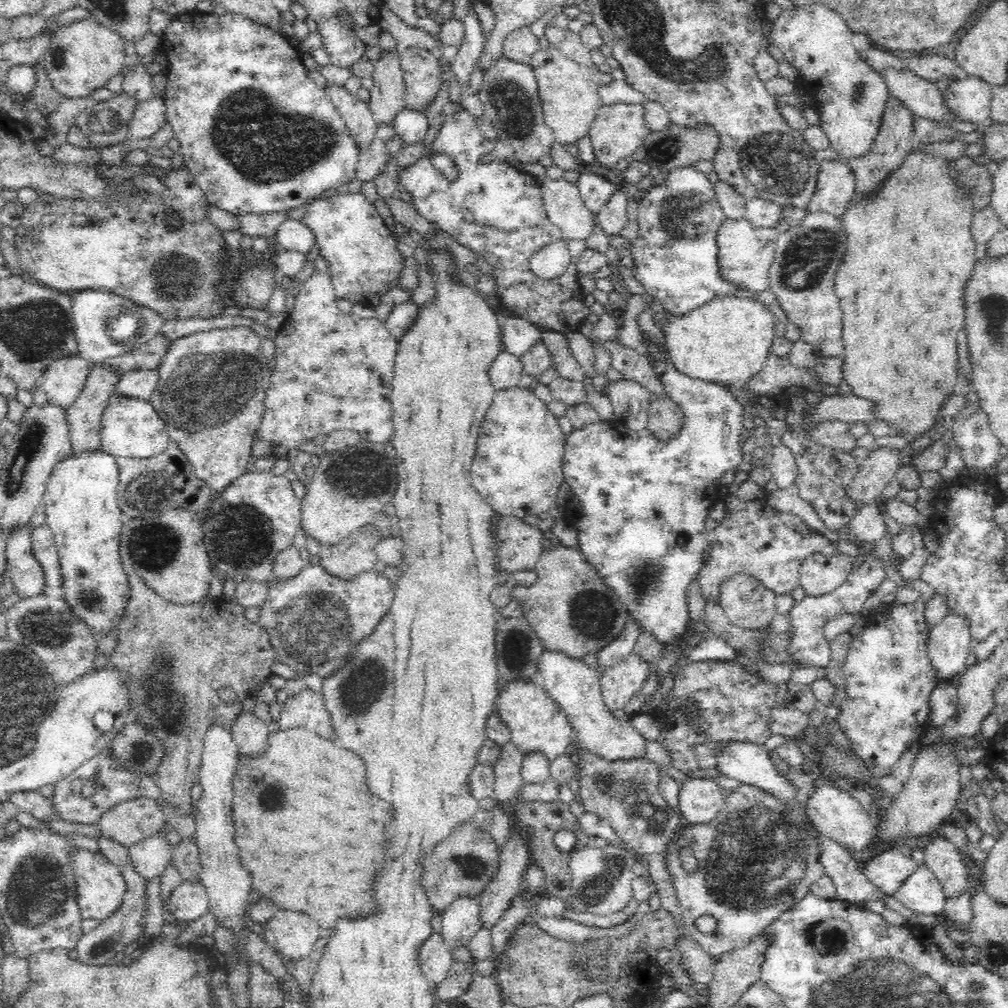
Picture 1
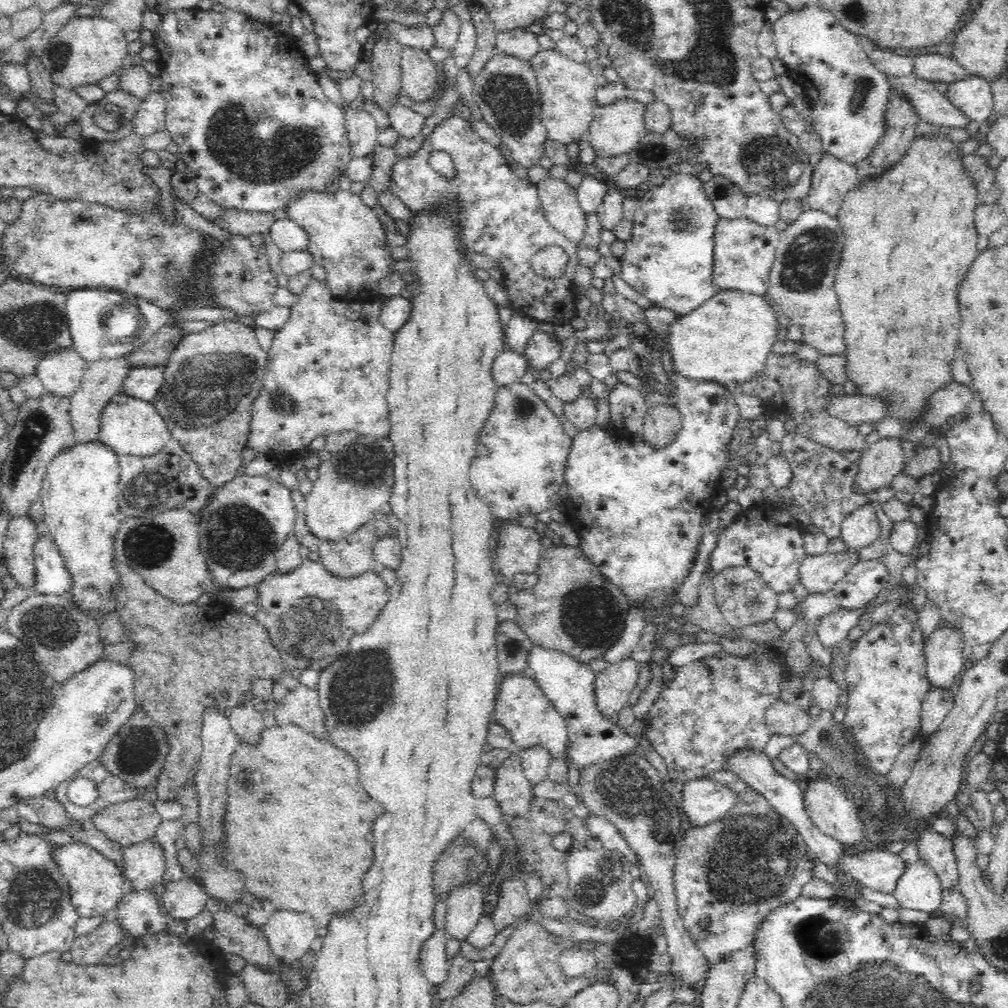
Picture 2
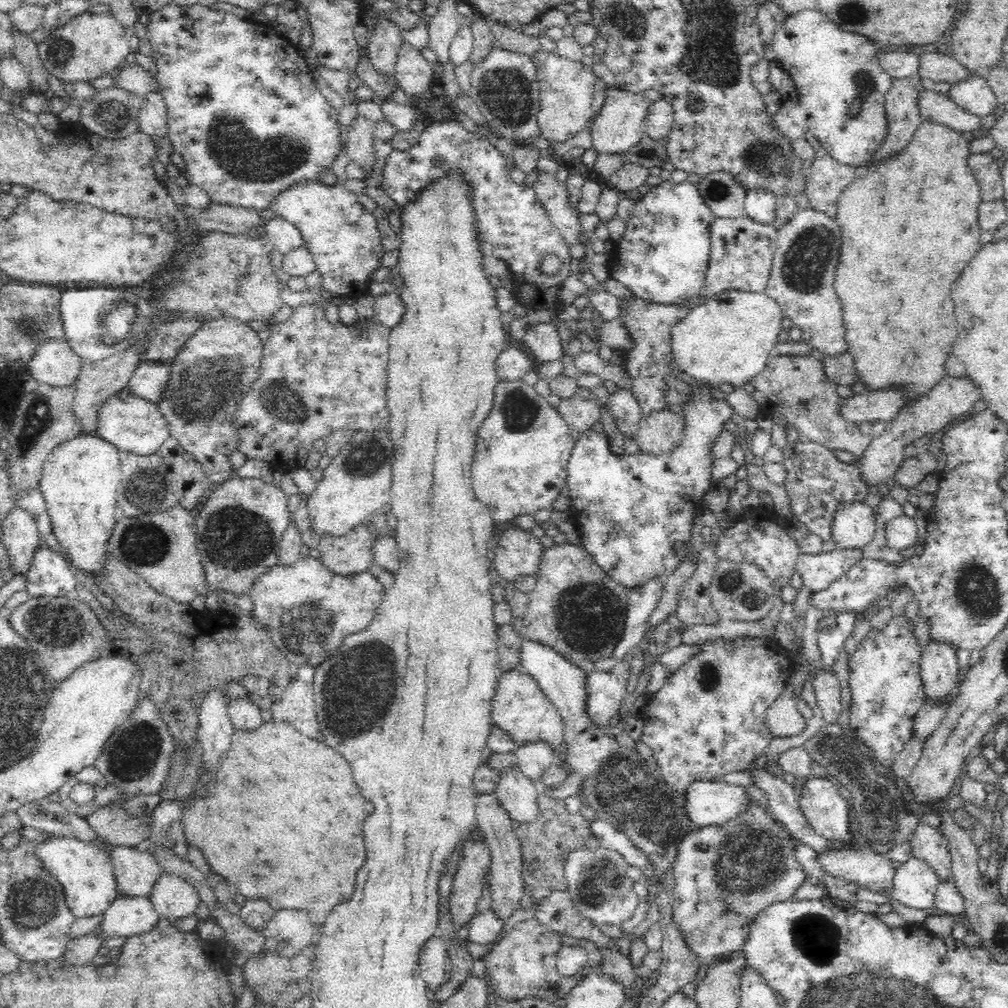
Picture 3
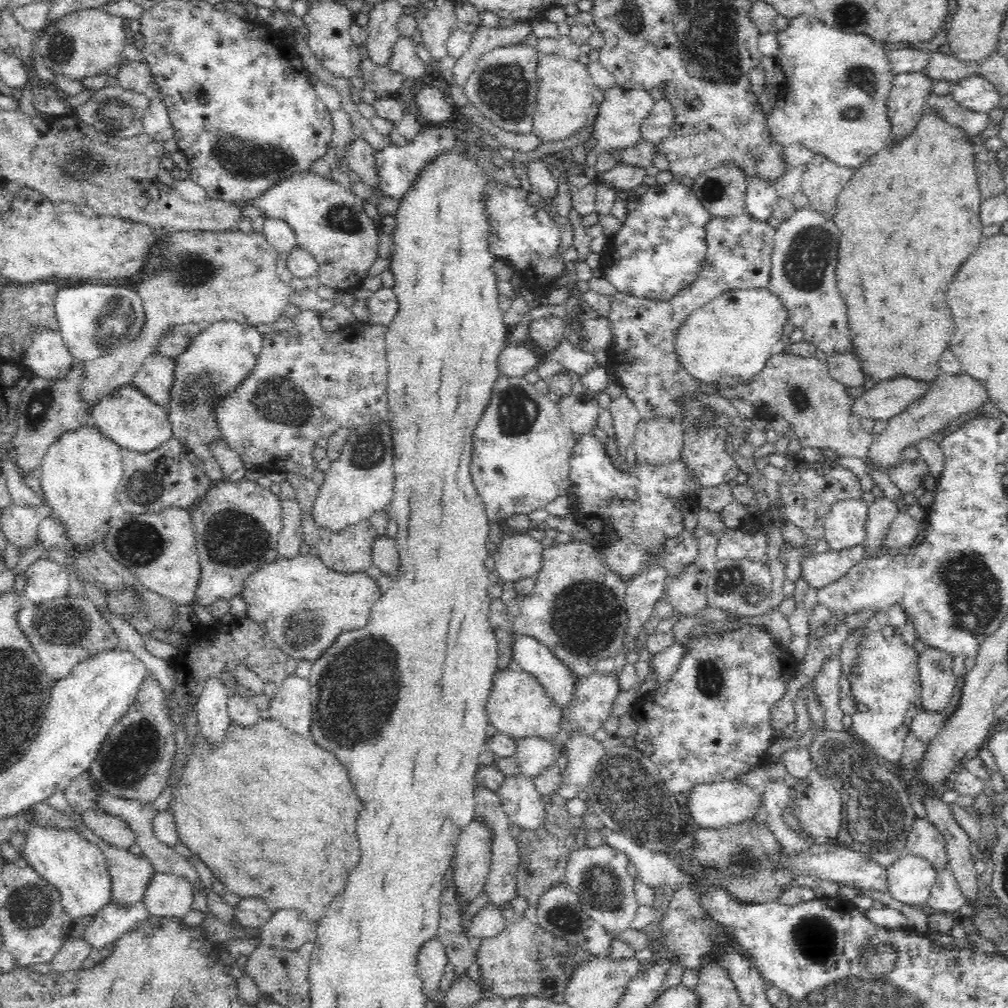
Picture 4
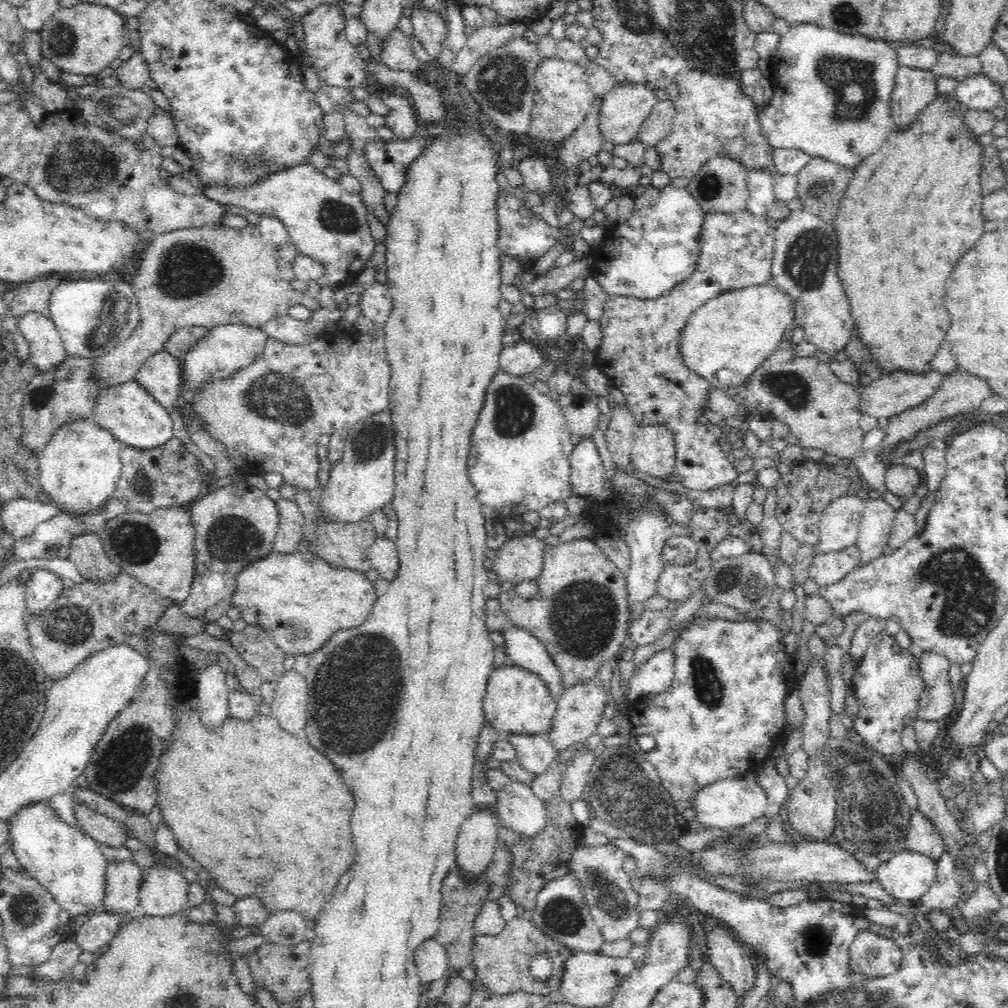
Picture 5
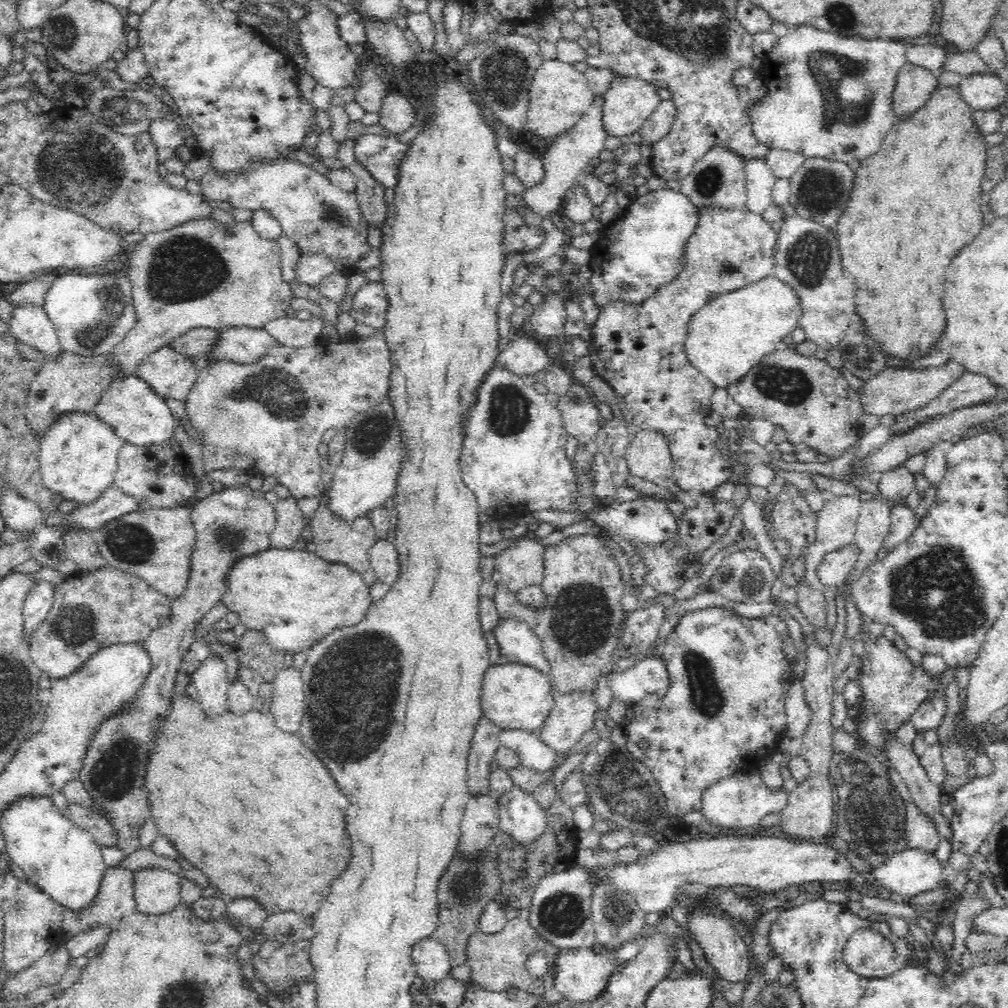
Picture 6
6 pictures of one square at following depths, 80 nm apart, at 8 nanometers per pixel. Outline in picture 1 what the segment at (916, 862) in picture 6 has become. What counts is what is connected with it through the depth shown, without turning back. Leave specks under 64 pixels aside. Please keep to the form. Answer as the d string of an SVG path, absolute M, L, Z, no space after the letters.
M924 864L895 892L894 896L906 907L920 914L943 917L947 896L933 872Z

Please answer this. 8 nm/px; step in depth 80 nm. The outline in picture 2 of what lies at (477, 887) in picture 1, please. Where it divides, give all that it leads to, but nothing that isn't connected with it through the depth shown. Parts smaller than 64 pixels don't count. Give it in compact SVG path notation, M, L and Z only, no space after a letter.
M462 833L456 835L438 854L432 866L432 885L435 902L448 901L454 888L480 883L490 868L487 850L468 842Z

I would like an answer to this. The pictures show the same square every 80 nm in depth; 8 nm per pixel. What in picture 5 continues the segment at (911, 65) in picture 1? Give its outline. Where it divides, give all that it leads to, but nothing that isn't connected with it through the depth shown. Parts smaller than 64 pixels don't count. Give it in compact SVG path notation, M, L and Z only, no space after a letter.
M939 52L935 65L931 68L934 76L946 76L946 78L954 78L954 80L962 80L982 73L981 60L979 56L958 56L948 52Z

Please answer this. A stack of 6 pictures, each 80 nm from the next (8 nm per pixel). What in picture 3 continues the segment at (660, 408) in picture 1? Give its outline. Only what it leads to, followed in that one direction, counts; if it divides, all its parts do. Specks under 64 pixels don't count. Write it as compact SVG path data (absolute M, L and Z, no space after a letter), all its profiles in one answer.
M670 407L652 411L643 416L638 432L635 434L635 439L638 441L639 448L650 454L669 453L680 442L684 425L681 413L672 412Z

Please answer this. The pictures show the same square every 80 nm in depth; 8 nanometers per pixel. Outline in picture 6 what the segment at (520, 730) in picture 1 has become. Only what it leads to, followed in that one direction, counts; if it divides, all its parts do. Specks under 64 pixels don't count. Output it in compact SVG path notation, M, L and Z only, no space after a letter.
M504 661L501 665L491 666L484 675L481 696L483 716L503 731L515 729L537 734L554 708L552 690L551 679L538 670Z

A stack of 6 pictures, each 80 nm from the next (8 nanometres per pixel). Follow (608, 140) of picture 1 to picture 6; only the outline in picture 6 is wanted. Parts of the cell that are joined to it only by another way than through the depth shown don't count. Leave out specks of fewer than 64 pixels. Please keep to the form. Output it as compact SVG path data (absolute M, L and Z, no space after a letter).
M614 76L610 90L604 94L602 107L602 123L606 135L625 138L637 134L646 120L654 113L661 99L656 92L657 88L638 78L624 78Z

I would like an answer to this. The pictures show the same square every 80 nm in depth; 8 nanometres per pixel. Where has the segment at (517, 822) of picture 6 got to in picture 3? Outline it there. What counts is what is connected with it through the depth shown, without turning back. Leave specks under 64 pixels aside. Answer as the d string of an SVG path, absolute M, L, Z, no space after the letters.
M518 765L499 772L495 791L501 807L512 821L530 822L538 814L537 798L541 791L538 783L530 780Z

